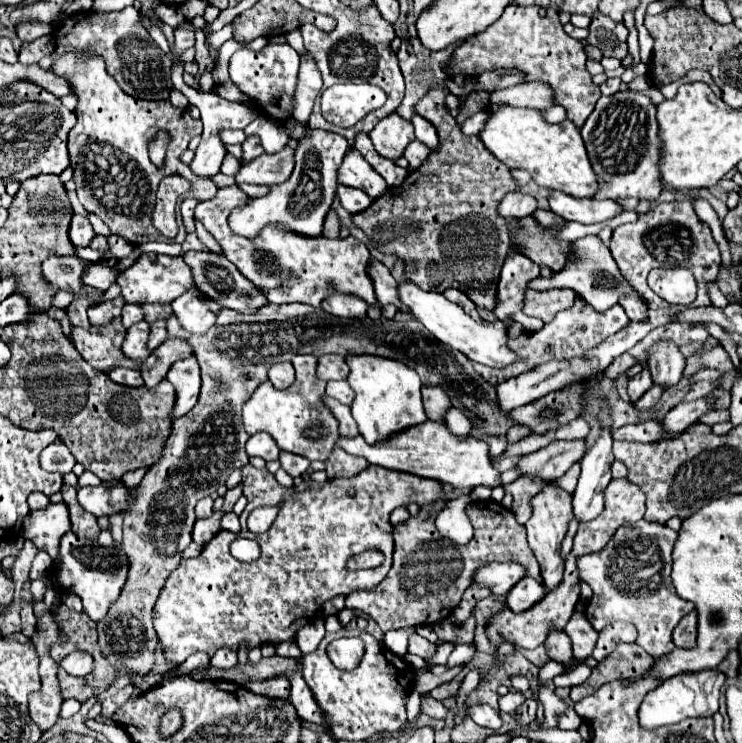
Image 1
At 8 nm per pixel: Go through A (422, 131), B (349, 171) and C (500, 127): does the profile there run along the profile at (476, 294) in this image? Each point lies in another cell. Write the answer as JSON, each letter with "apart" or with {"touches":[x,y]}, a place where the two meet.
{"A":{"touches":[434,129]},"B":{"touches":[382,194]},"C":{"touches":[493,153]}}

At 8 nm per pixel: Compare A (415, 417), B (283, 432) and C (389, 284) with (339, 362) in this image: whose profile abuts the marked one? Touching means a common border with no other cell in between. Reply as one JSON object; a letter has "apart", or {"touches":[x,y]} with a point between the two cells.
{"A":{"touches":[349,368]},"B":{"touches":[316,372]},"C":"apart"}

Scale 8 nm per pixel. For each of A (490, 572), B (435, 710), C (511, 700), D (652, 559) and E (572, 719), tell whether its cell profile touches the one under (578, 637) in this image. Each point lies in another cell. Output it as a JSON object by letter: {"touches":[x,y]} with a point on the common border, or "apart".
{"A":"apart","B":"apart","C":"apart","D":{"touches":[590,622]},"E":"apart"}

